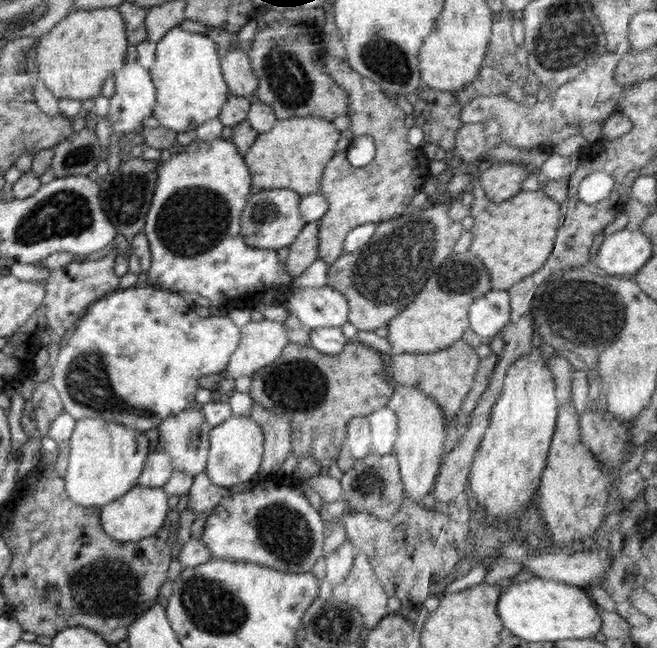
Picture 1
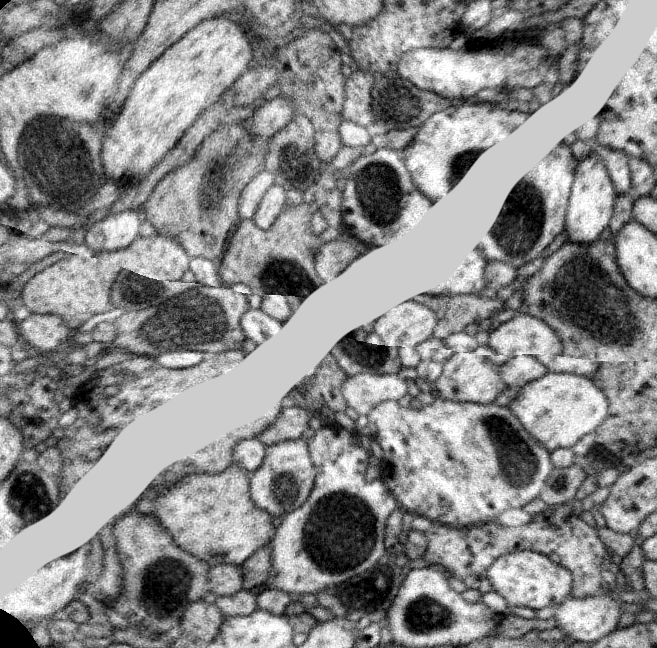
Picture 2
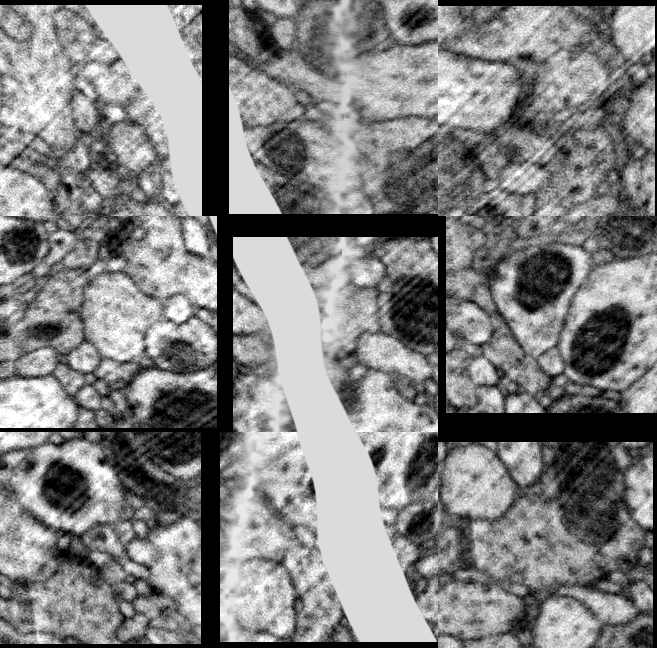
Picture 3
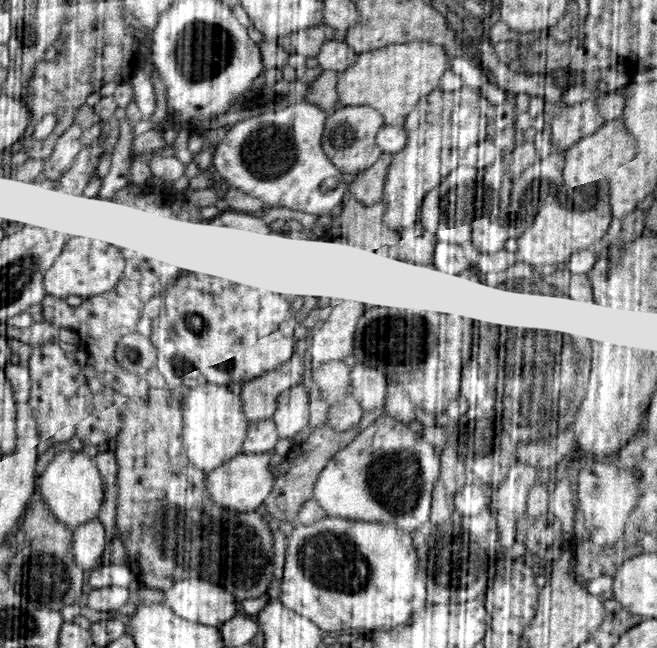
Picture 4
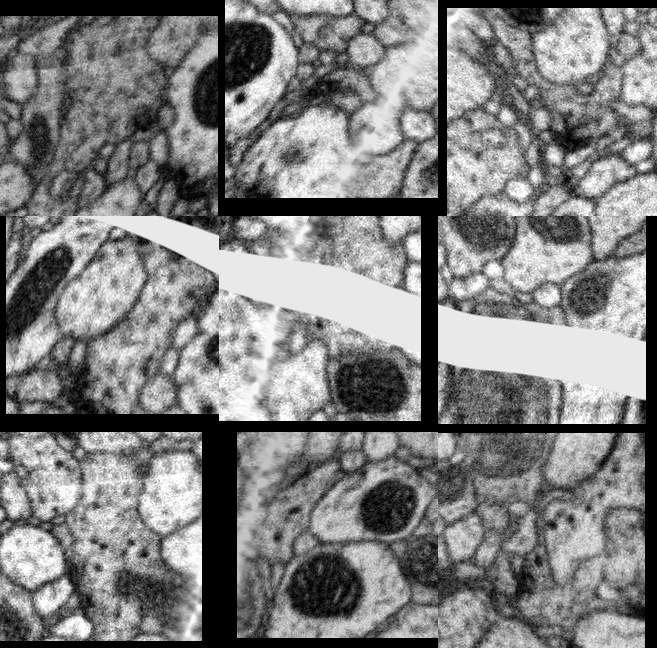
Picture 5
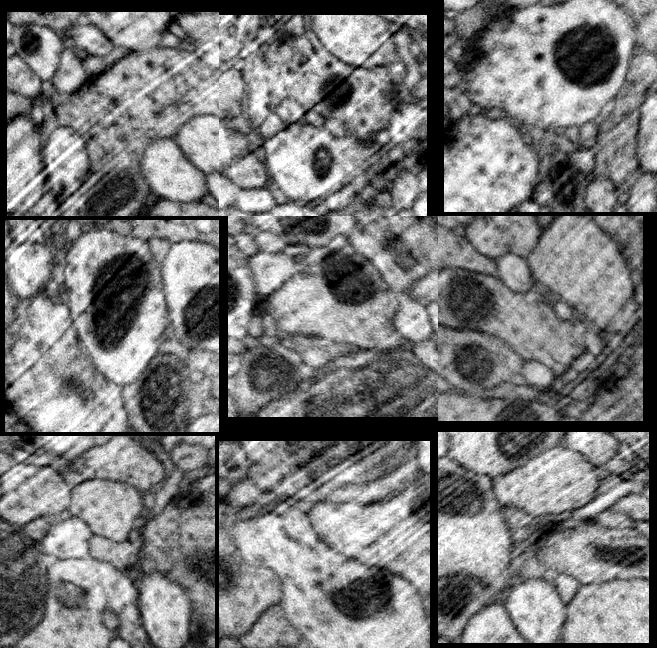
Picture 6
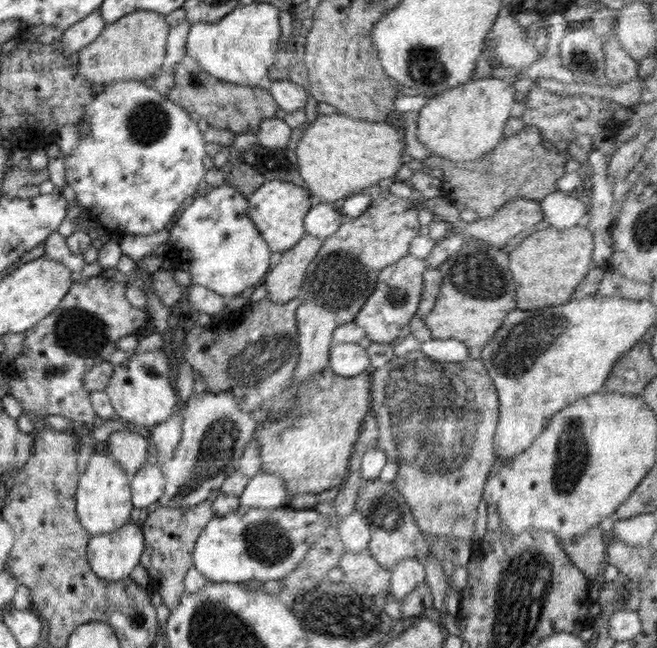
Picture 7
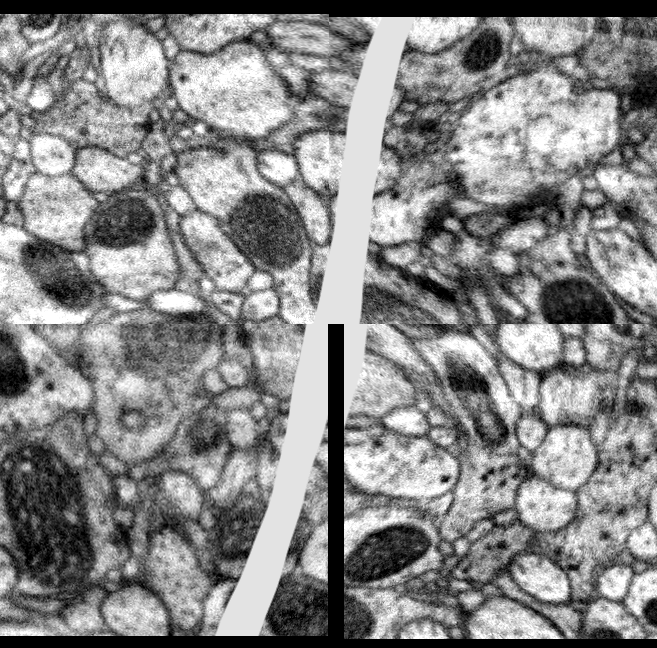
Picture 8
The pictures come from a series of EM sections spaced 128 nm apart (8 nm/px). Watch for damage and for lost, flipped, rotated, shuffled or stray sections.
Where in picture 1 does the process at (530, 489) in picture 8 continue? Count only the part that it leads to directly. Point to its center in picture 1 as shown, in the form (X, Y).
(142, 511)

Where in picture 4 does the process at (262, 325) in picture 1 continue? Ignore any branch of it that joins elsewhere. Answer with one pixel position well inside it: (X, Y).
(333, 342)

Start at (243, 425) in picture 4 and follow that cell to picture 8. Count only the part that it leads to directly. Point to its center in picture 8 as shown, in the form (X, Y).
(565, 456)

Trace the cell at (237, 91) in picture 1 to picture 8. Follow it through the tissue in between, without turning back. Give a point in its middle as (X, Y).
(307, 38)

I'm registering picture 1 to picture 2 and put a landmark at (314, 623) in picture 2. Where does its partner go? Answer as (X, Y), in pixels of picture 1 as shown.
(161, 141)

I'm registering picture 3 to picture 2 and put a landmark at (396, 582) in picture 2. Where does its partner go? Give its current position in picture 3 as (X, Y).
(167, 506)

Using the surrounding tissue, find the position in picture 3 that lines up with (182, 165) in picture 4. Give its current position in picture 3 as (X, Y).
(186, 518)

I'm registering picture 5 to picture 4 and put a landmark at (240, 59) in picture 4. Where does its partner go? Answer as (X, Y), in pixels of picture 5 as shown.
(273, 55)

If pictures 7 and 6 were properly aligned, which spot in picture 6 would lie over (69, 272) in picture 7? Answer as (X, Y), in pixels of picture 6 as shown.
(384, 64)

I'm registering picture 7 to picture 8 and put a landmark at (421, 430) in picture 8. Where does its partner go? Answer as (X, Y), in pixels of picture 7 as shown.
(246, 507)

